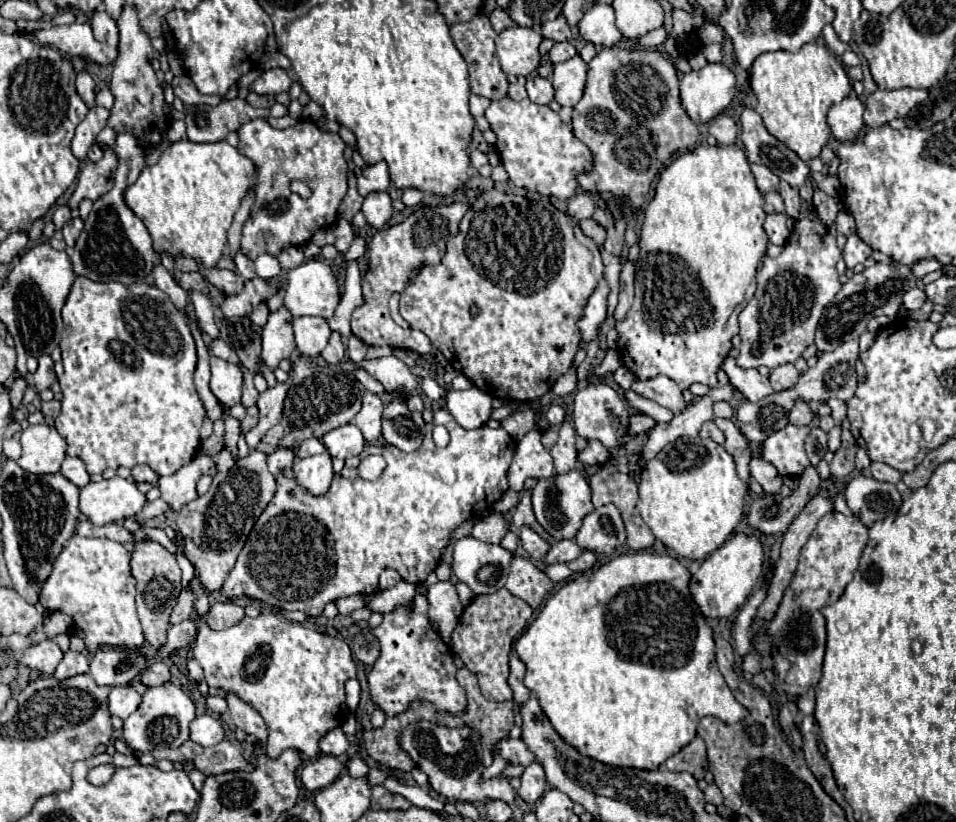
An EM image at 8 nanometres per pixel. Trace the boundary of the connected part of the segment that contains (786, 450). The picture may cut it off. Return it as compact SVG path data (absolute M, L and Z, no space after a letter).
M787 425L781 431L775 431L763 441L761 457L773 463L781 475L799 477L809 467L809 459L803 447L807 433L809 427L797 425Z

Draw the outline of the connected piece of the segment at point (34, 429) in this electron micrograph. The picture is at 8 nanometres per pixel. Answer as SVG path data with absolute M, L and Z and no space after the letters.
M47 423L29 425L21 433L23 453L17 463L29 473L57 473L65 459L67 441Z

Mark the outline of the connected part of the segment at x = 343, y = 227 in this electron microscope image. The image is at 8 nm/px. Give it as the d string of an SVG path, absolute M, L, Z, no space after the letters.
M337 219L337 223L333 225L333 231L335 231L335 249L345 253L355 237L351 223L347 219Z

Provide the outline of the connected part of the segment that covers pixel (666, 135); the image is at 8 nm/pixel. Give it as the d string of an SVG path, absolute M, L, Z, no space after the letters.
M603 47L597 51L597 55L591 59L589 63L589 71L587 71L587 85L585 85L585 93L581 97L581 101L573 107L573 133L579 141L583 141L591 153L593 153L593 167L589 171L583 171L579 173L577 181L579 181L579 187L583 191L589 191L589 193L613 193L613 195L625 195L631 199L633 205L641 207L645 203L645 199L649 199L649 189L651 189L651 181L653 177L659 173L659 167L663 167L675 151L681 151L681 149L693 149L699 141L699 127L691 121L691 117L687 117L685 109L681 107L681 99L679 99L679 79L677 79L677 71L675 71L675 63L673 59L665 59L659 51L645 51L645 49L621 49L621 47Z

